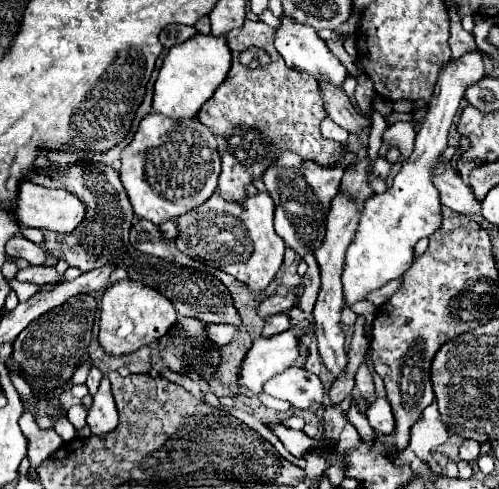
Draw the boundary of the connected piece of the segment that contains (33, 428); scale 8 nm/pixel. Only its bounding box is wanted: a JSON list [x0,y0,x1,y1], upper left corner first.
[20,412,62,470]

